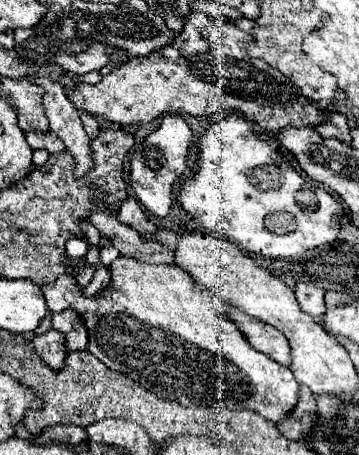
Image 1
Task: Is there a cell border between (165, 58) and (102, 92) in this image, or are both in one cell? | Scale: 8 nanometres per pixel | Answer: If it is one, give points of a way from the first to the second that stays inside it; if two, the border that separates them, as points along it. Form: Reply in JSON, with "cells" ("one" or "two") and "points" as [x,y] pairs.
{"cells":"one","points":[[135,80]]}

